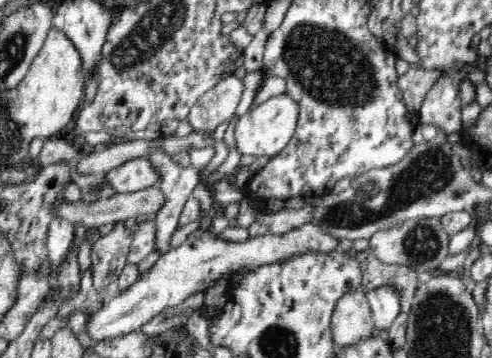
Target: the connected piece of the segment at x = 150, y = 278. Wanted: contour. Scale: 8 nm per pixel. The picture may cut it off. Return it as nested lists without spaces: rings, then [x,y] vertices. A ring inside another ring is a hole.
[[[307,223],[279,235],[265,234],[245,242],[228,242],[219,239],[211,230],[198,228],[177,248],[171,248],[165,255],[160,255],[155,264],[139,276],[136,283],[123,291],[119,297],[101,307],[85,321],[85,332],[94,341],[108,340],[141,330],[145,323],[157,317],[165,307],[181,307],[184,301],[197,292],[206,292],[221,277],[230,279],[241,267],[245,271],[255,271],[261,265],[273,261],[283,261],[297,257],[301,253],[331,253],[338,249],[339,239],[325,233],[321,227]]]

